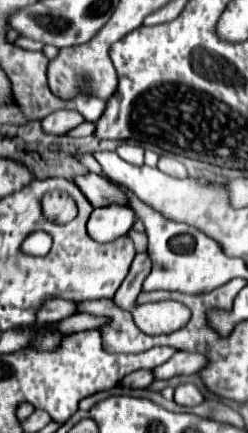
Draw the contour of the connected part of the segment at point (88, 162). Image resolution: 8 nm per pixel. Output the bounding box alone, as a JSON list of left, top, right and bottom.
[77,153,101,175]

